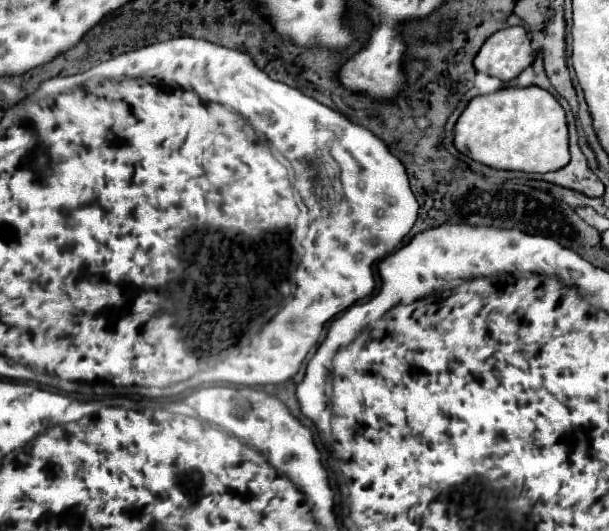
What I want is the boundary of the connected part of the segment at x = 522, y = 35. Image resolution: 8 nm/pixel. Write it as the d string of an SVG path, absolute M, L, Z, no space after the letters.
M510 26L494 32L474 58L476 72L496 76L502 82L516 78L522 70L532 66L536 52L522 26Z

